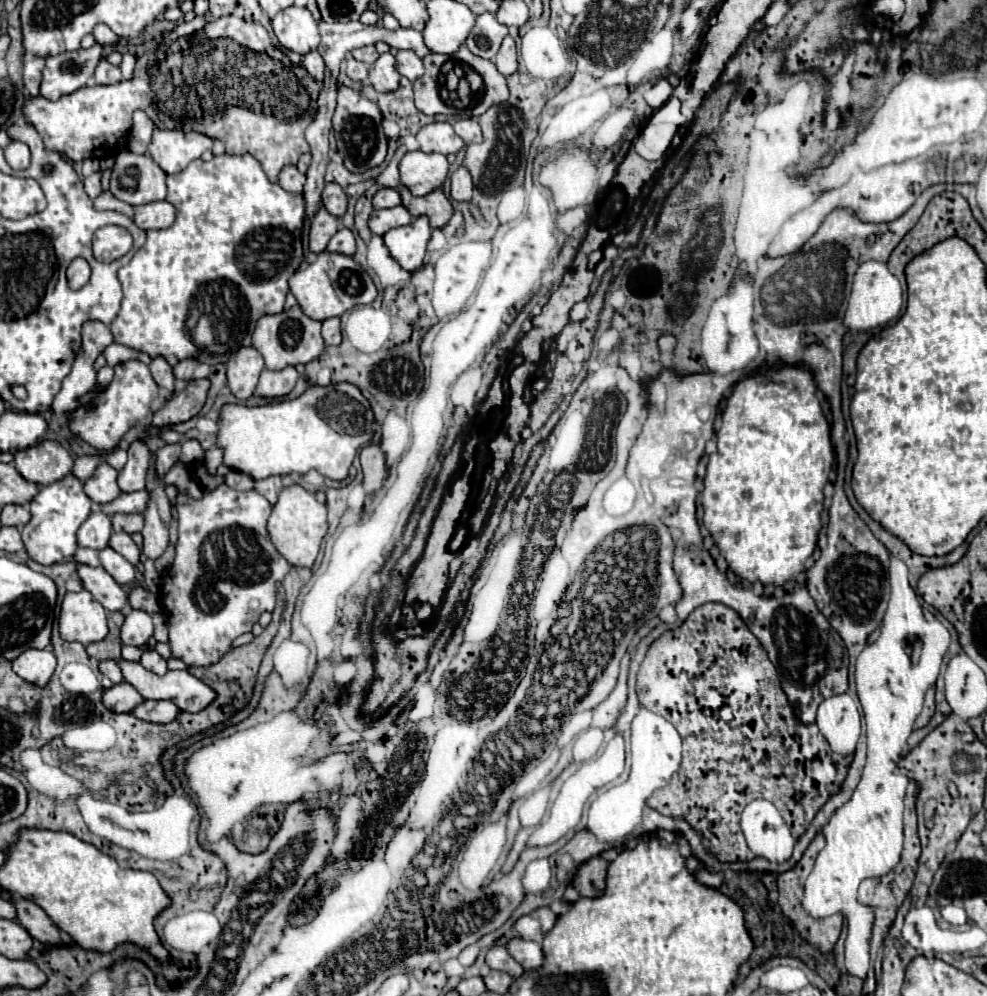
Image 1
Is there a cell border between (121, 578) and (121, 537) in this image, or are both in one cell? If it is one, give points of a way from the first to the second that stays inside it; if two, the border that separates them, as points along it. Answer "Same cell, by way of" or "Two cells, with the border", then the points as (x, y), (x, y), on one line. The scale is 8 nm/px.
Two cells, with the border (109, 545), (135, 567)

